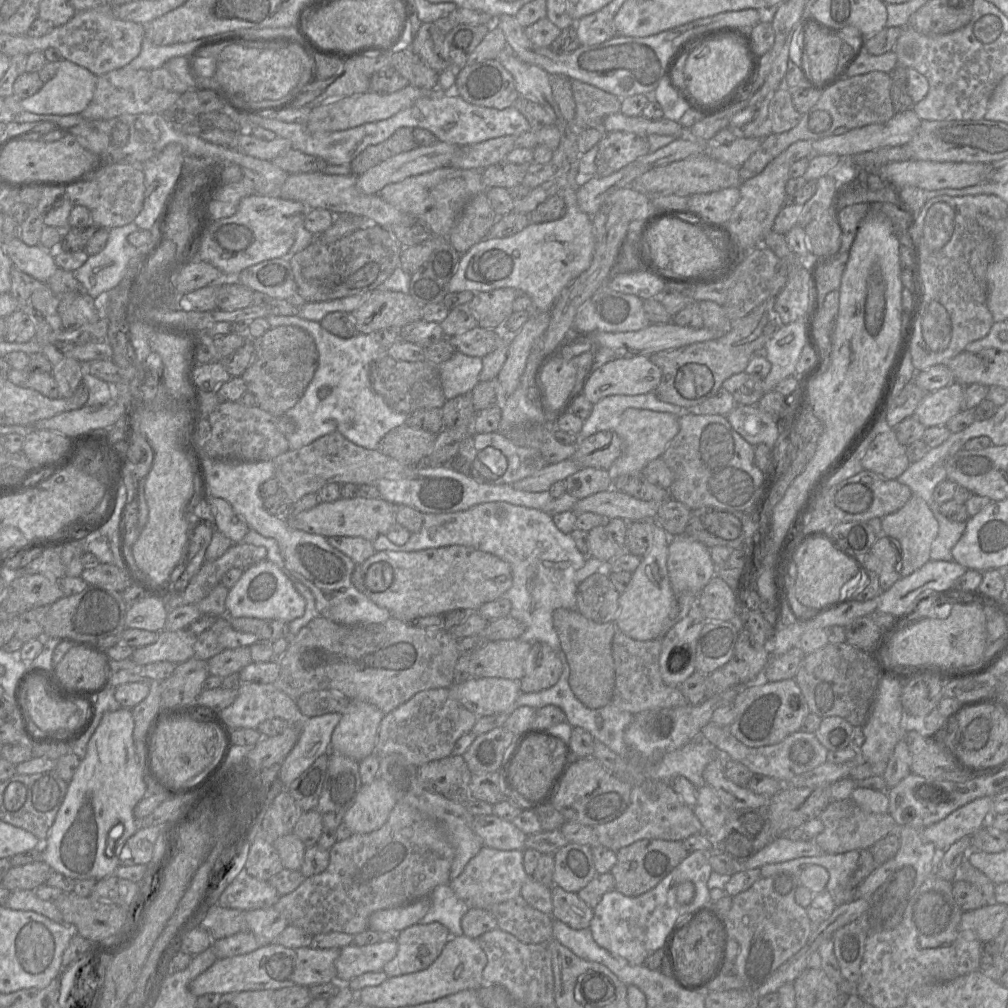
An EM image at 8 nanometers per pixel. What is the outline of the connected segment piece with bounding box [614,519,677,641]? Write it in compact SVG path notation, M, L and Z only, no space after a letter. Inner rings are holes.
M654 519L635 522L645 522L649 526L652 544L646 554L641 557L638 568L632 573L628 587L620 594L619 612L614 624L617 630L628 637L634 640L648 641L662 638L669 629L670 614L677 597L672 589L667 569L668 547L671 537Z

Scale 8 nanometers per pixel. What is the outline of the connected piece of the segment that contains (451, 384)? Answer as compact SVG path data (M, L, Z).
M456 351L447 361L438 366L443 394L446 400L469 394L479 382L482 358Z

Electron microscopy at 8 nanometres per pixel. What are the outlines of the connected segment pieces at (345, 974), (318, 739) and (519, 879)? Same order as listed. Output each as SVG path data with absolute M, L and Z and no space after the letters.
M395 939L364 946L352 943L341 948L335 961L335 981L347 984L351 979L366 972L382 971L384 965L395 957L397 949Z
M340 713L303 718L299 725L299 737L280 764L278 779L288 787L313 762L323 754L329 754L332 733L341 719Z
M483 846L466 864L462 873L449 884L456 896L469 907L489 910L493 905L519 896L527 877L523 867L522 850L504 851Z

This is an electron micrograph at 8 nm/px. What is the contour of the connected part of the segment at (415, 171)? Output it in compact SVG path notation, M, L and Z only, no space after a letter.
M437 141L430 146L394 155L357 176L357 189L368 195L378 194L389 184L449 166L461 146Z

